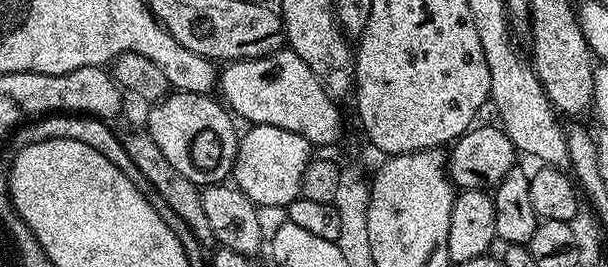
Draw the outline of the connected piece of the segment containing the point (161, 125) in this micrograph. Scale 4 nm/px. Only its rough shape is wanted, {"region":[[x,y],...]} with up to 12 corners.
{"region":[[172,91],[145,130],[169,166],[224,183],[239,149],[218,99]]}

